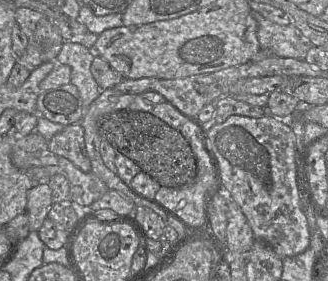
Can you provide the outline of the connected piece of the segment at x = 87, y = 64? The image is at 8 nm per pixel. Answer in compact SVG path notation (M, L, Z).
M64 41L56 61L71 68L71 83L78 89L83 103L83 116L99 97L101 89L91 73L91 64L97 56L92 49L79 43Z

